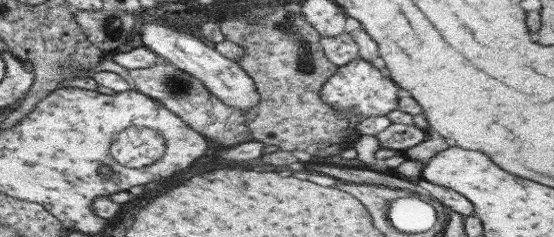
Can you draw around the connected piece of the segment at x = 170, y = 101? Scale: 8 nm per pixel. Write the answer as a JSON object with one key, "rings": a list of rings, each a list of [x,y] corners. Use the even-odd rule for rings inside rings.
{"rings":[[[165,60],[149,68],[127,69],[135,82],[136,91],[160,102],[161,106],[173,112],[182,122],[203,137],[216,142],[223,147],[233,147],[248,142],[249,131],[246,126],[246,112],[233,111],[225,106],[216,96],[213,96],[198,78],[173,68]]]}

